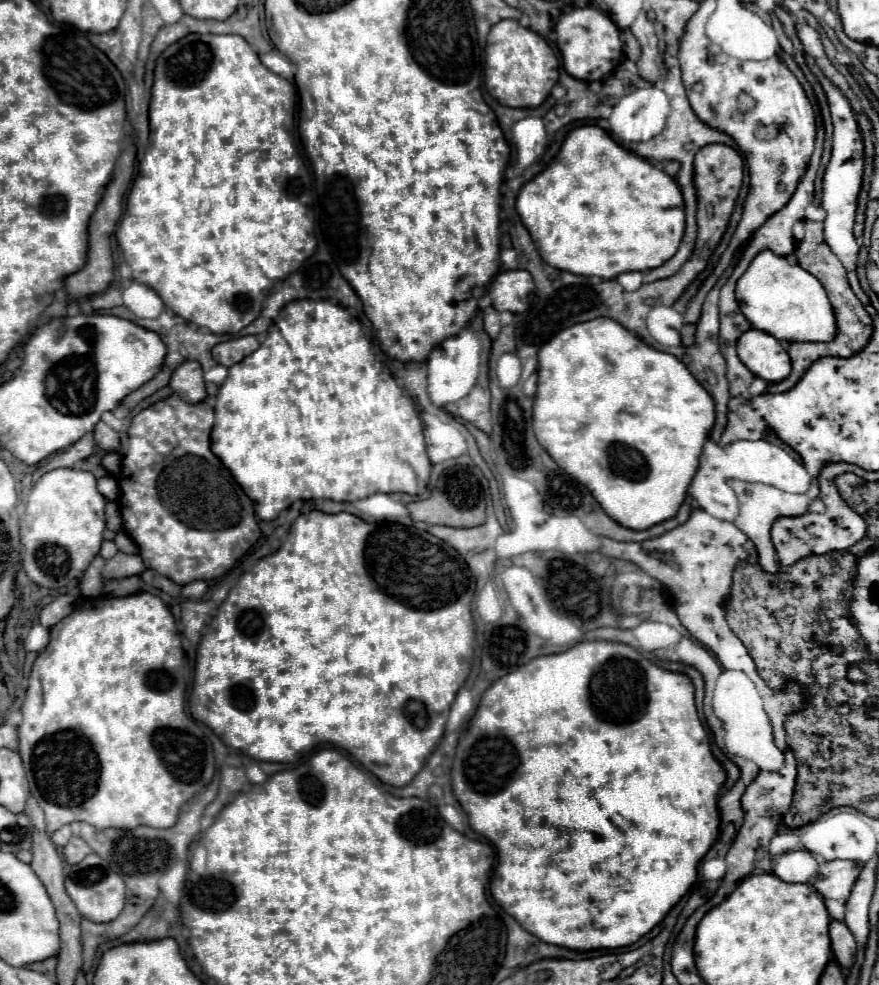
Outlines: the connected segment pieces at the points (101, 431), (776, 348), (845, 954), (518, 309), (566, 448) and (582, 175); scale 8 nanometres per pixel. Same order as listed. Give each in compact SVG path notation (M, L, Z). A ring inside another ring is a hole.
M98 423L96 429L94 429L94 441L100 449L104 451L116 451L118 445L120 445L120 439L118 439L118 433L114 429L110 429L106 423Z
M748 329L738 339L740 361L766 383L784 381L790 375L790 357L782 343L772 335Z
M830 921L830 945L834 959L842 967L852 967L854 963L854 953L856 953L856 941L850 929L846 929L844 921Z
M510 269L496 275L490 285L490 299L496 311L522 313L528 309L528 295L534 289L534 281L524 269Z
M598 317L594 321L572 325L570 329L560 331L552 341L548 341L538 351L538 391L534 397L534 433L538 437L538 443L550 453L556 465L560 469L566 469L570 477L574 477L578 483L586 485L590 493L594 493L594 499L602 505L608 517L614 517L614 521L618 521L626 529L648 529L678 513L678 507L682 505L686 497L690 481L696 475L702 447L714 425L714 401L706 393L706 389L702 389L702 385L694 379L694 375L686 369L686 365L678 361L674 355L662 353L662 351L656 351L644 345L638 337L634 337L620 323L614 323L614 319L612 323L602 323L602 321L606 319Z
M582 125L582 127L574 129L574 131L570 131L570 135L562 143L562 149L560 149L558 157L554 159L554 163L546 171L542 171L538 177L534 177L532 181L528 181L522 187L522 191L520 191L518 199L516 199L516 211L520 213L522 223L530 231L532 241L536 243L538 251L540 251L540 257L548 265L554 265L556 269L570 271L574 275L584 275L584 277L596 275L596 277L602 277L602 279L614 279L614 277L618 277L620 273L626 273L626 271L656 269L656 267L664 265L678 251L678 245L680 245L682 235L684 235L684 201L682 201L682 193L680 193L680 187L676 185L676 181L670 175L666 175L664 171L652 167L648 161L640 159L638 155L632 155L632 153L624 151L620 145L616 145L610 139L610 135L604 129L600 129L596 125Z

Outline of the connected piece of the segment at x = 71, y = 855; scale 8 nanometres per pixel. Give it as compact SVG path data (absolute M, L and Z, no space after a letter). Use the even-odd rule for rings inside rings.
M72 837L66 845L64 845L64 849L62 849L62 853L64 853L64 859L66 859L66 863L70 863L70 865L74 865L74 863L78 863L78 861L82 861L88 853L92 853L92 849L80 839L80 837Z

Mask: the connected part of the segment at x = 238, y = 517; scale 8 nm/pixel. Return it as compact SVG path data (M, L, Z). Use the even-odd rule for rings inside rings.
M176 393L142 409L130 423L130 449L122 459L118 477L124 533L138 545L138 555L148 569L172 579L178 585L196 579L220 579L236 561L258 541L260 527L252 501L234 481L222 461L210 451L210 431L214 425L214 409L206 403L186 403Z

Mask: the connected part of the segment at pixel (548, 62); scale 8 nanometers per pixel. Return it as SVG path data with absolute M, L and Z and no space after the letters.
M514 19L496 23L490 29L486 45L486 91L506 107L538 107L558 83L558 59L550 45L534 31Z

